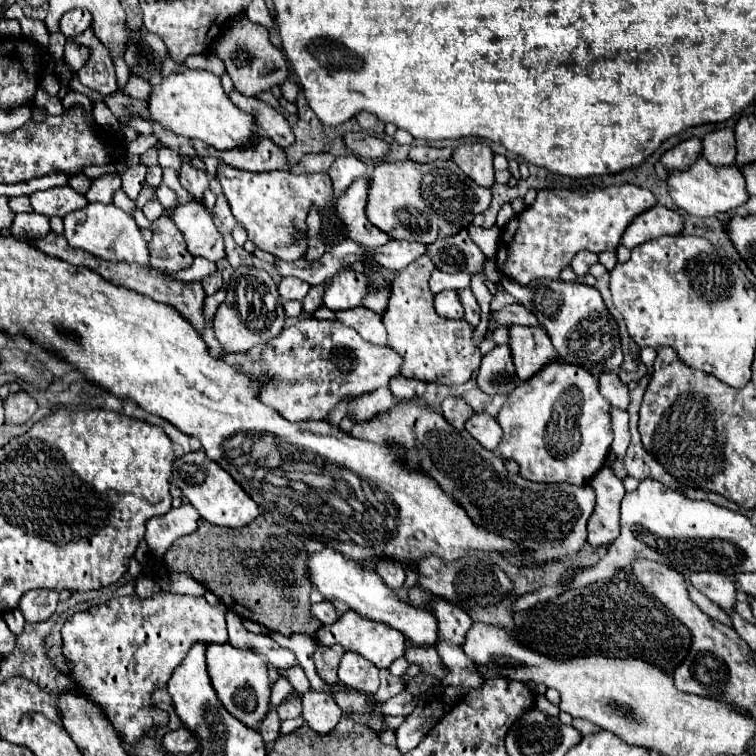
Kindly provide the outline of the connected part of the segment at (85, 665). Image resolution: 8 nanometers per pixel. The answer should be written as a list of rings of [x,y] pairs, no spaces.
[[[158,591],[152,597],[140,599],[138,595],[130,597],[114,597],[102,605],[96,605],[88,611],[74,613],[62,627],[62,655],[68,659],[70,665],[70,681],[78,685],[76,695],[86,695],[114,725],[118,735],[136,745],[142,741],[150,729],[164,727],[168,723],[168,713],[158,709],[152,703],[154,689],[166,687],[172,671],[178,667],[180,659],[186,657],[188,647],[194,641],[206,643],[226,643],[226,607],[222,605],[208,605],[204,597],[192,595],[178,595],[170,591]]]

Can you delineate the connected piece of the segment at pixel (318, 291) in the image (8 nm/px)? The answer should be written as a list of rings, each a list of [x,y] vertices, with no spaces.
[[[324,283],[312,287],[312,289],[308,291],[306,299],[302,301],[302,305],[304,305],[304,313],[312,315],[312,313],[322,305],[322,295],[324,295]]]

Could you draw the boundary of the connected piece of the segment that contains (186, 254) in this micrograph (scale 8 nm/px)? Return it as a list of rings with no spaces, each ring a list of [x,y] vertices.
[[[176,185],[176,203],[168,209],[164,209],[164,215],[160,215],[152,223],[152,241],[148,243],[150,251],[150,265],[154,269],[162,269],[166,273],[176,273],[180,269],[188,269],[194,261],[190,251],[186,249],[186,241],[180,233],[180,229],[170,219],[170,211],[178,205],[188,203],[192,197],[186,193],[182,185]]]

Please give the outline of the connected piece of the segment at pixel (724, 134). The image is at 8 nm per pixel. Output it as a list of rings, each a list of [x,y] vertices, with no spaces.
[[[720,129],[712,131],[702,141],[702,155],[712,165],[734,165],[736,157],[736,143],[734,143],[734,131],[732,129]]]

